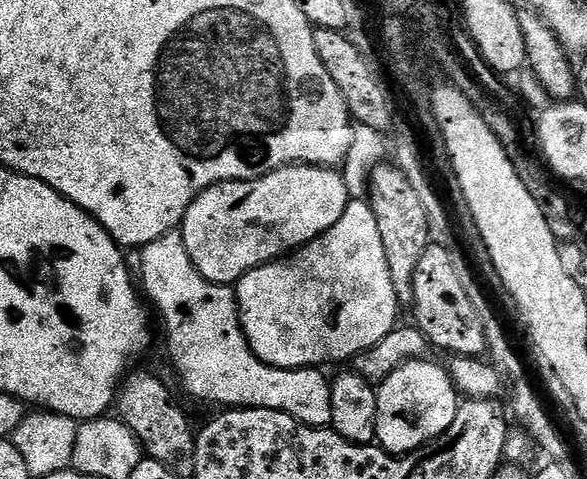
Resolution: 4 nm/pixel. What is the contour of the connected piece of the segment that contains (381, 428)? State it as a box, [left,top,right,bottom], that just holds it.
[376,360,460,456]

